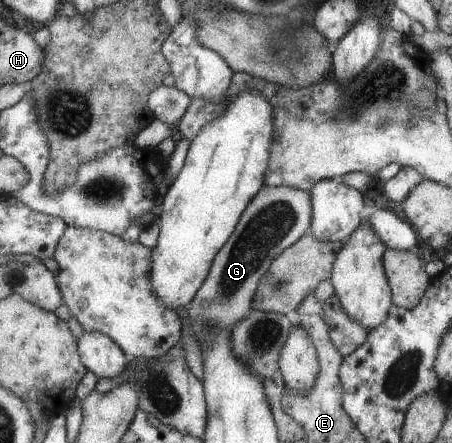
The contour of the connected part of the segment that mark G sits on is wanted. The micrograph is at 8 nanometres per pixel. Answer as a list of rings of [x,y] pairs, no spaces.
[[[264,187],[239,216],[234,234],[216,254],[210,272],[197,294],[186,306],[188,328],[201,349],[210,330],[229,330],[250,311],[251,302],[262,276],[286,247],[308,232],[312,220],[311,194],[290,187]]]

